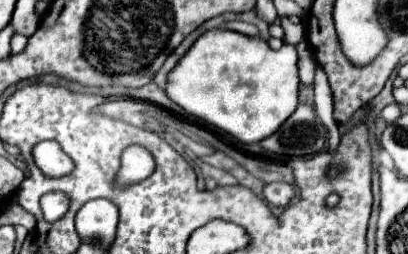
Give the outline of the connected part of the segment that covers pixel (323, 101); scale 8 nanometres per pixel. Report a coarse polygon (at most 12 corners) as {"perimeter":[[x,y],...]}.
{"perimeter":[[316,63],[314,105],[318,119],[330,133],[330,151],[340,141],[334,121],[332,91]]}

